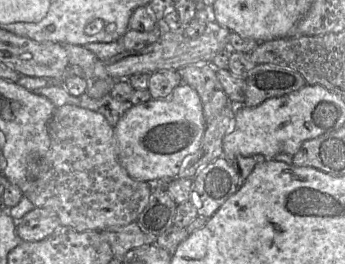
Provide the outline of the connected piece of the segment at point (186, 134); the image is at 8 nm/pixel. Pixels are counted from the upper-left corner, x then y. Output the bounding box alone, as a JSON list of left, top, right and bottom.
[114,82,207,185]

